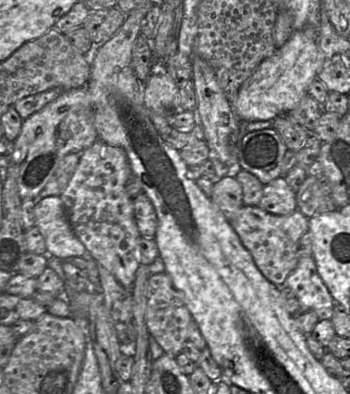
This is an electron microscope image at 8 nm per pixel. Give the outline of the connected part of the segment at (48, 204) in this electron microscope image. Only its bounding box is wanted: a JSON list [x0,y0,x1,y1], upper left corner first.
[34,196,87,259]

